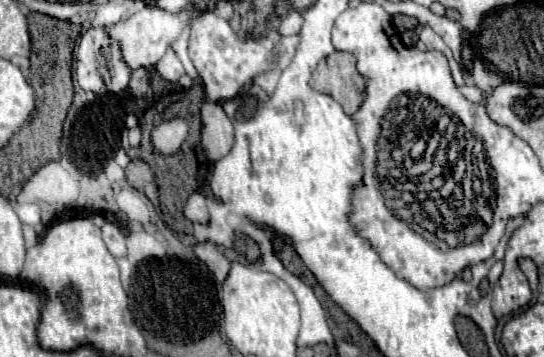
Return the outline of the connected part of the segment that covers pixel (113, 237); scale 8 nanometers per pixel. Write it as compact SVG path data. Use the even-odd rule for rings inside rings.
M107 222L107 224L101 228L101 234L103 234L103 242L107 244L109 252L111 252L115 258L125 256L125 252L127 252L127 248L125 248L125 236L121 234L121 230L119 230L115 224Z

